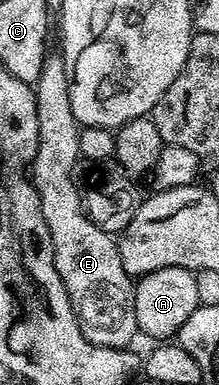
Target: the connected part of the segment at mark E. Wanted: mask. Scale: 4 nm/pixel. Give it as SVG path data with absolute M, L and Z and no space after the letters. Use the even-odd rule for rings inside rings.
M50 52L48 56L46 56L43 67L39 71L39 79L32 84L33 94L35 95L35 115L39 119L39 139L37 140L37 150L33 156L33 163L31 166L31 180L35 187L35 191L39 195L39 203L43 206L43 219L47 219L47 228L51 231L51 243L55 247L55 271L59 271L59 275L65 284L65 290L69 296L69 301L73 305L73 314L77 316L79 331L83 331L83 335L93 345L102 345L103 347L111 347L112 349L123 349L132 346L134 344L132 342L133 336L138 336L139 333L137 320L135 319L135 295L133 294L135 285L129 274L125 272L123 259L119 259L119 251L117 250L114 234L104 233L104 231L85 213L85 206L81 204L81 191L78 182L75 180L75 173L73 177L73 168L76 167L77 161L79 162L79 158L81 157L79 137L81 135L82 126L77 124L75 111L71 111L71 91L69 90L71 69L67 64L67 61L64 61L66 58L62 56L60 52L58 53L59 54Z

